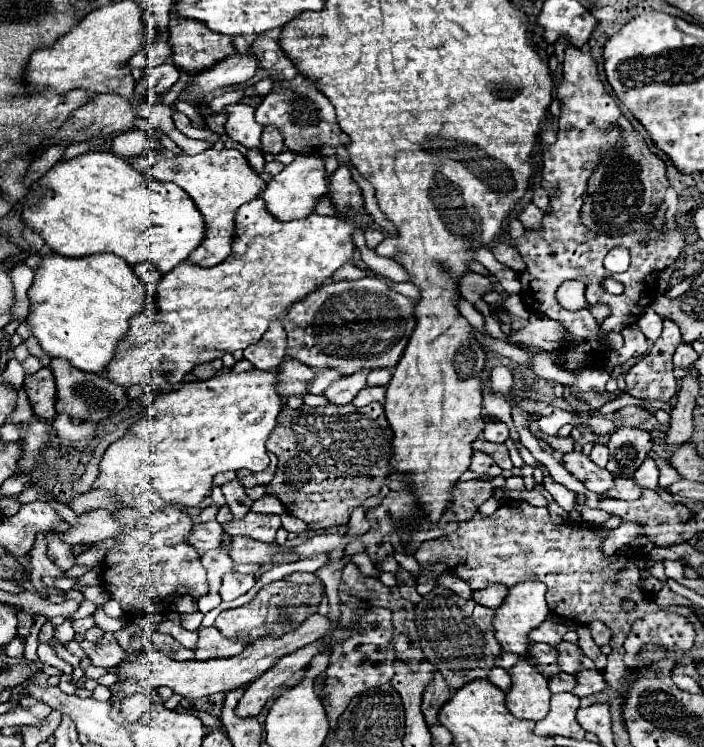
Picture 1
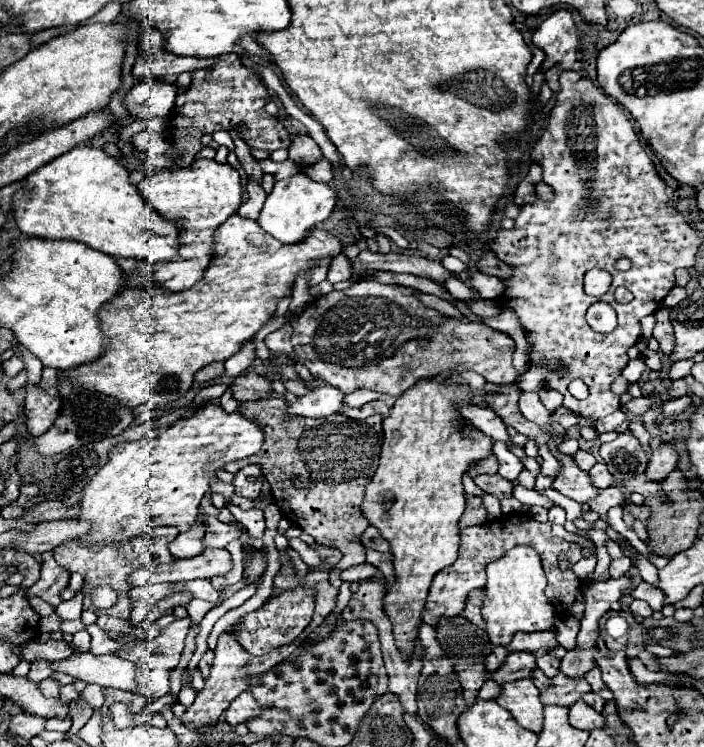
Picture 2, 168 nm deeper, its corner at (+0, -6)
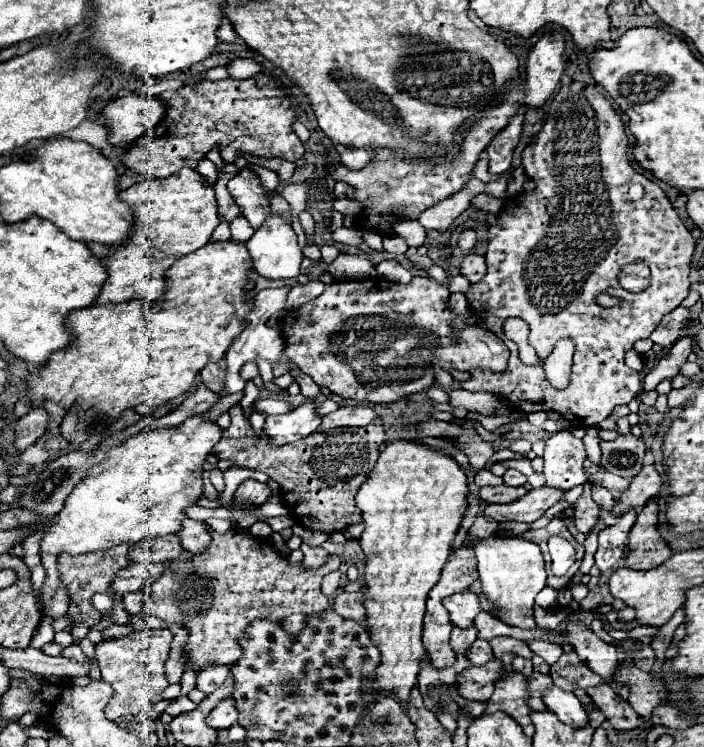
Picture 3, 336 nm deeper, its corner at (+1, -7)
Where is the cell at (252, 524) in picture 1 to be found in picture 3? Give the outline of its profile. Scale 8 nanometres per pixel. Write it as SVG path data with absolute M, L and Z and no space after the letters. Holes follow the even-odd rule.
M183 519L177 537L181 541L181 547L189 553L199 553L211 541L207 525L203 521L191 521L191 519Z

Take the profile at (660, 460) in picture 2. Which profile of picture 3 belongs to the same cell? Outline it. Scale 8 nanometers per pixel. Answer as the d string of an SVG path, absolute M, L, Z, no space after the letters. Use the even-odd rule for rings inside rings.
M655 465L644 466L641 473L637 473L631 479L631 487L617 497L615 509L611 509L611 513L621 517L631 509L639 509L649 499L653 499L659 493L659 489L661 489L661 477L659 477Z

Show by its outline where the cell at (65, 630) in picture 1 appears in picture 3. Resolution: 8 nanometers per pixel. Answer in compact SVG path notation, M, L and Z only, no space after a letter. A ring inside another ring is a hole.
M44 616L41 620L40 626L34 635L33 639L31 640L31 647L36 649L41 649L43 645L50 643L54 640L53 628L51 627L51 623L53 619L49 616Z

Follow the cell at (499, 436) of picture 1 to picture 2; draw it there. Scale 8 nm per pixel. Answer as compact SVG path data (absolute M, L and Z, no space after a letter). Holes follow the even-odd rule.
M494 442L494 448L492 448L494 456L498 458L500 462L500 474L506 478L506 480L516 480L516 476L522 472L522 462L508 450L508 446L504 442Z

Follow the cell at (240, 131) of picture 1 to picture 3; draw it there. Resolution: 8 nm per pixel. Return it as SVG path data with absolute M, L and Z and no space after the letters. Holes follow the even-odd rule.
M243 169L227 183L227 187L235 203L241 207L241 213L245 215L249 225L253 229L259 229L271 213L269 199L263 193L259 177L251 169Z

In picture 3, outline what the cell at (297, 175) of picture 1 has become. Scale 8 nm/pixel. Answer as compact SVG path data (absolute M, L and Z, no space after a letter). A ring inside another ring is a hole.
M271 213L269 219L247 241L253 269L267 279L293 279L299 275L303 251L297 245L297 235L291 225Z

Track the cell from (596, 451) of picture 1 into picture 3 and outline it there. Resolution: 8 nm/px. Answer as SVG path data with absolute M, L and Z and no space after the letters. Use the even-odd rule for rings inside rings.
M593 485L591 497L593 497L593 501L595 501L601 509L605 509L605 511L611 511L611 509L613 509L613 505L615 505L615 499L613 499L611 491L609 491L609 489L605 489L605 487Z

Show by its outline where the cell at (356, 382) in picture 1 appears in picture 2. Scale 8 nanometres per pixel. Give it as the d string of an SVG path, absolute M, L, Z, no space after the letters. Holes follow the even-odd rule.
M332 386L314 388L310 394L300 398L296 404L288 408L290 416L310 416L310 418L326 418L336 414L344 406L344 392Z

